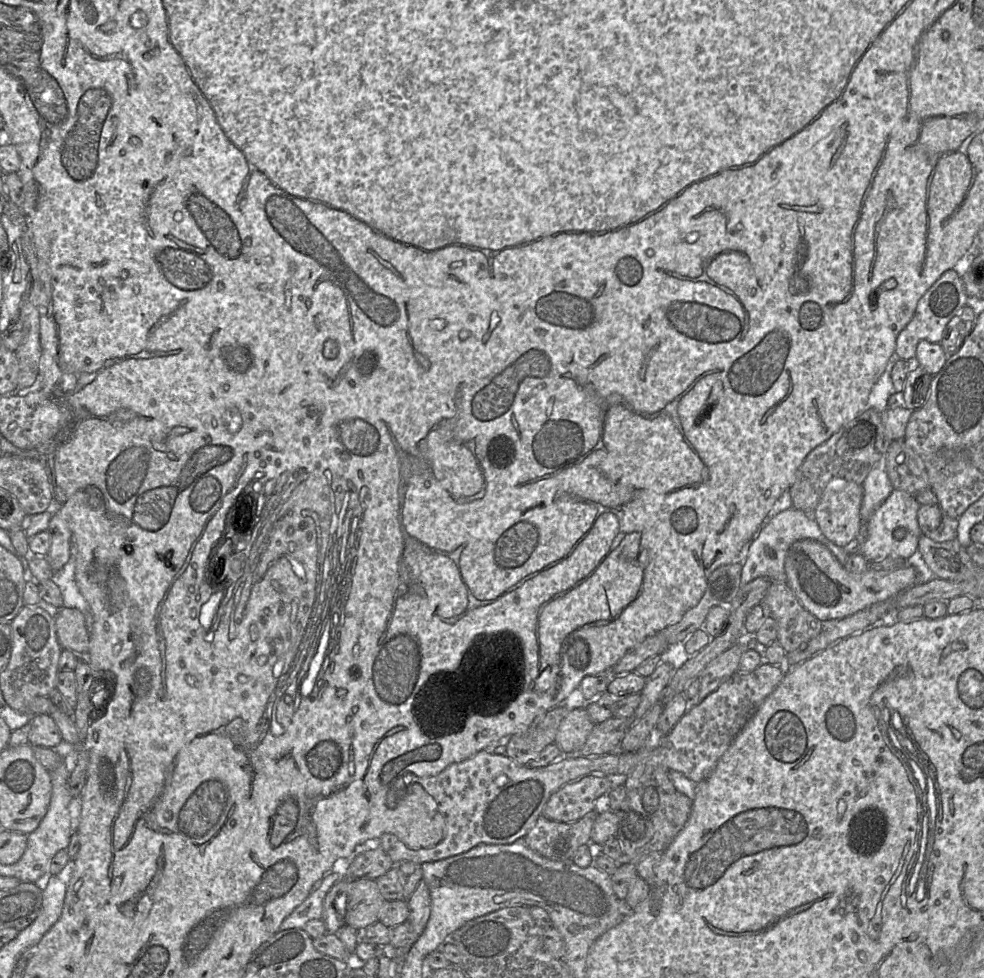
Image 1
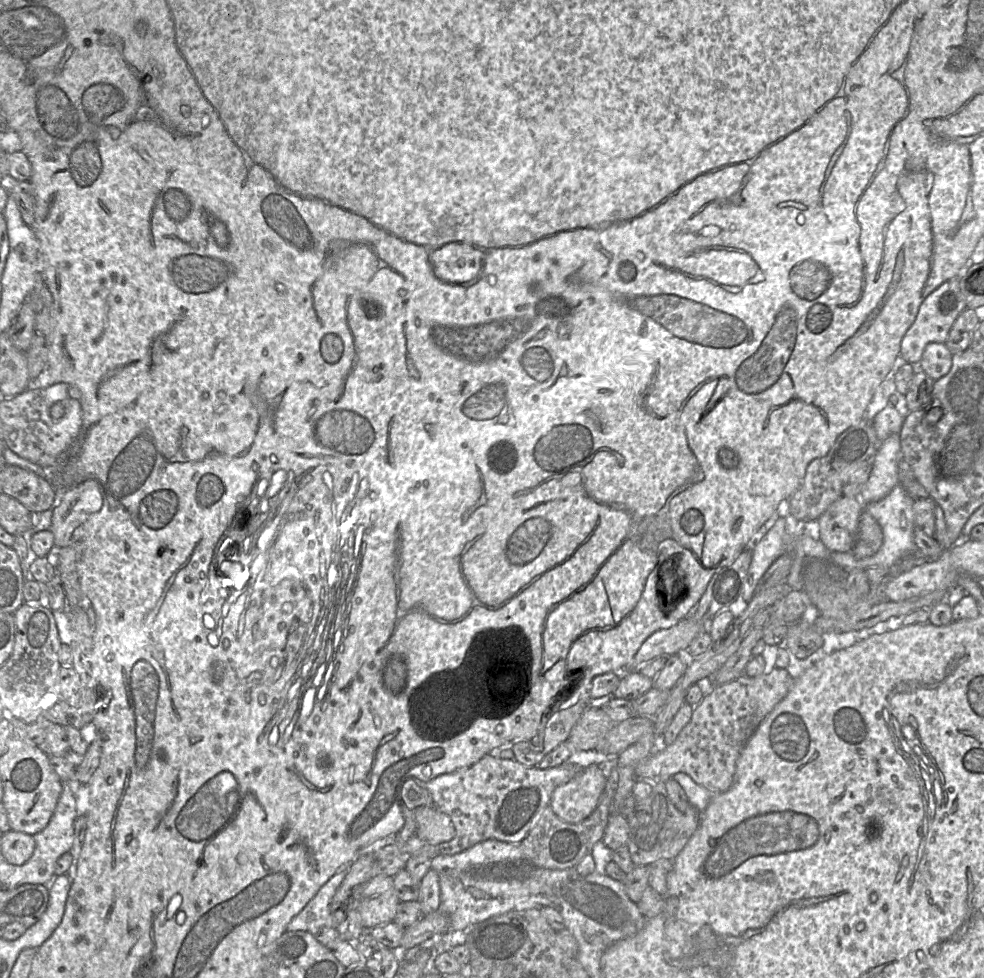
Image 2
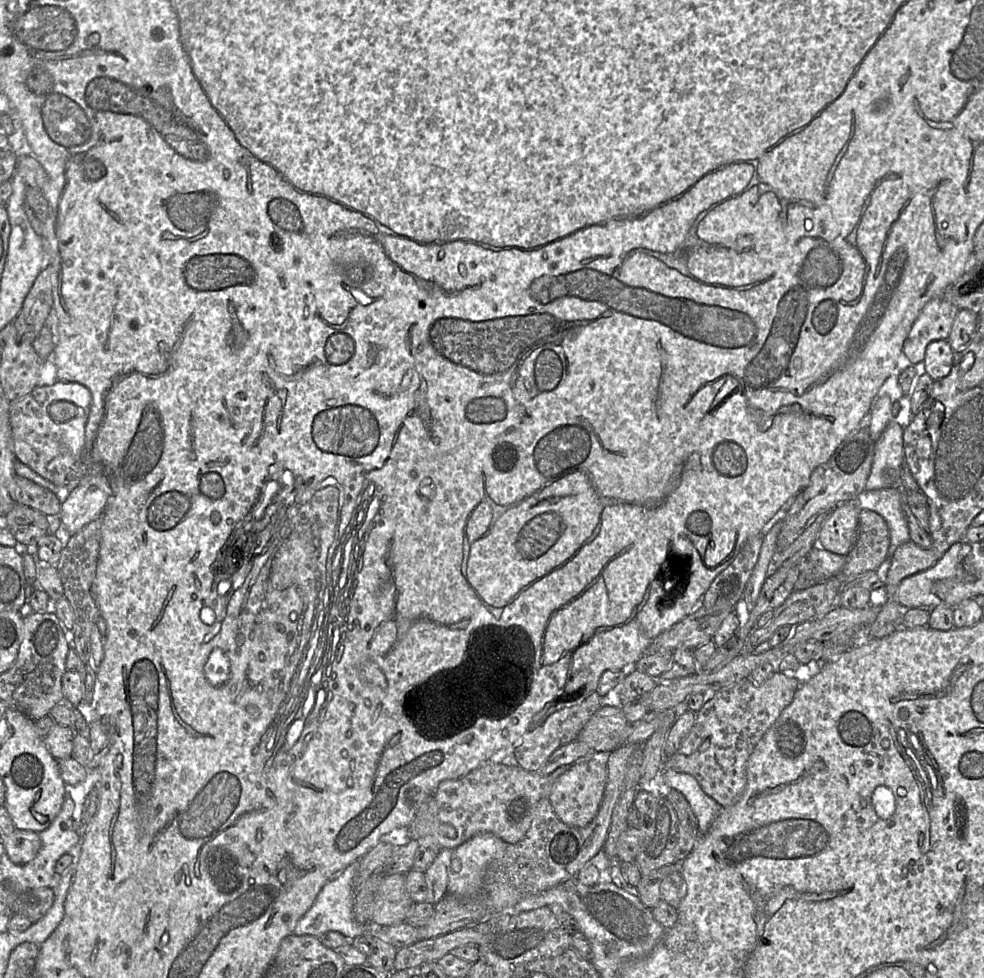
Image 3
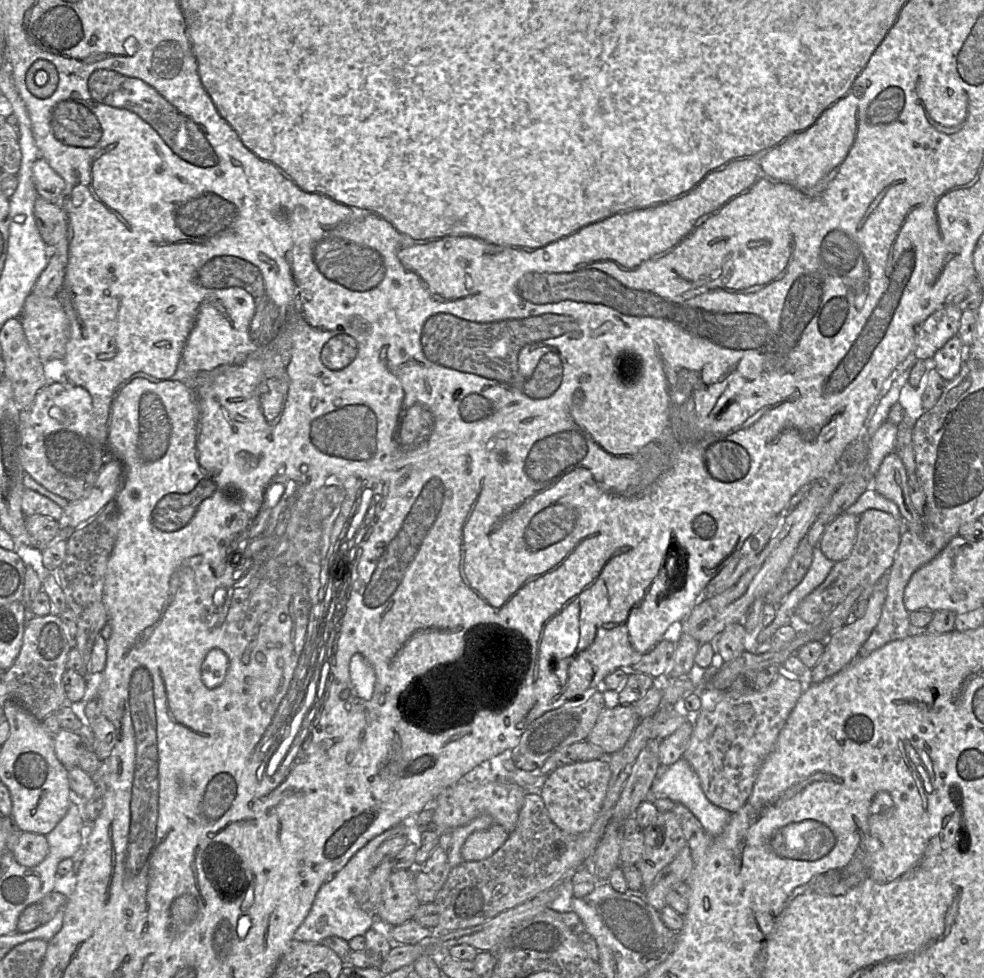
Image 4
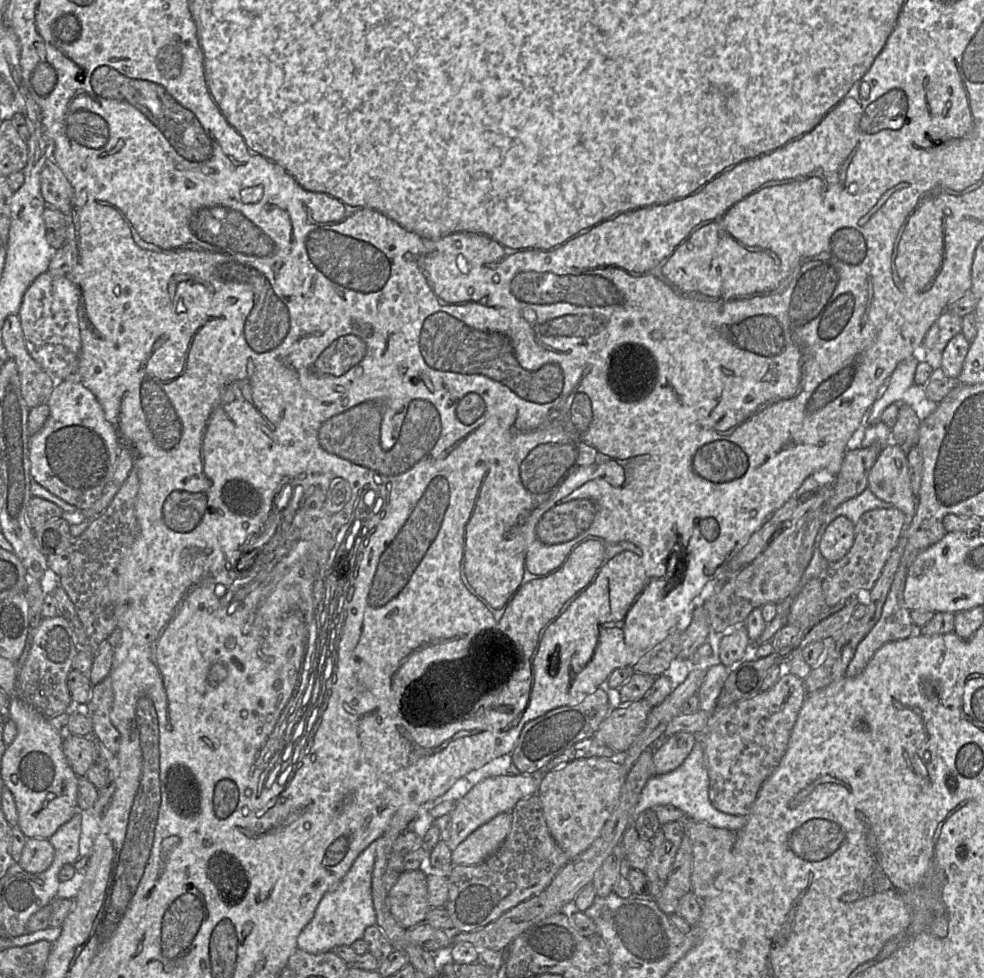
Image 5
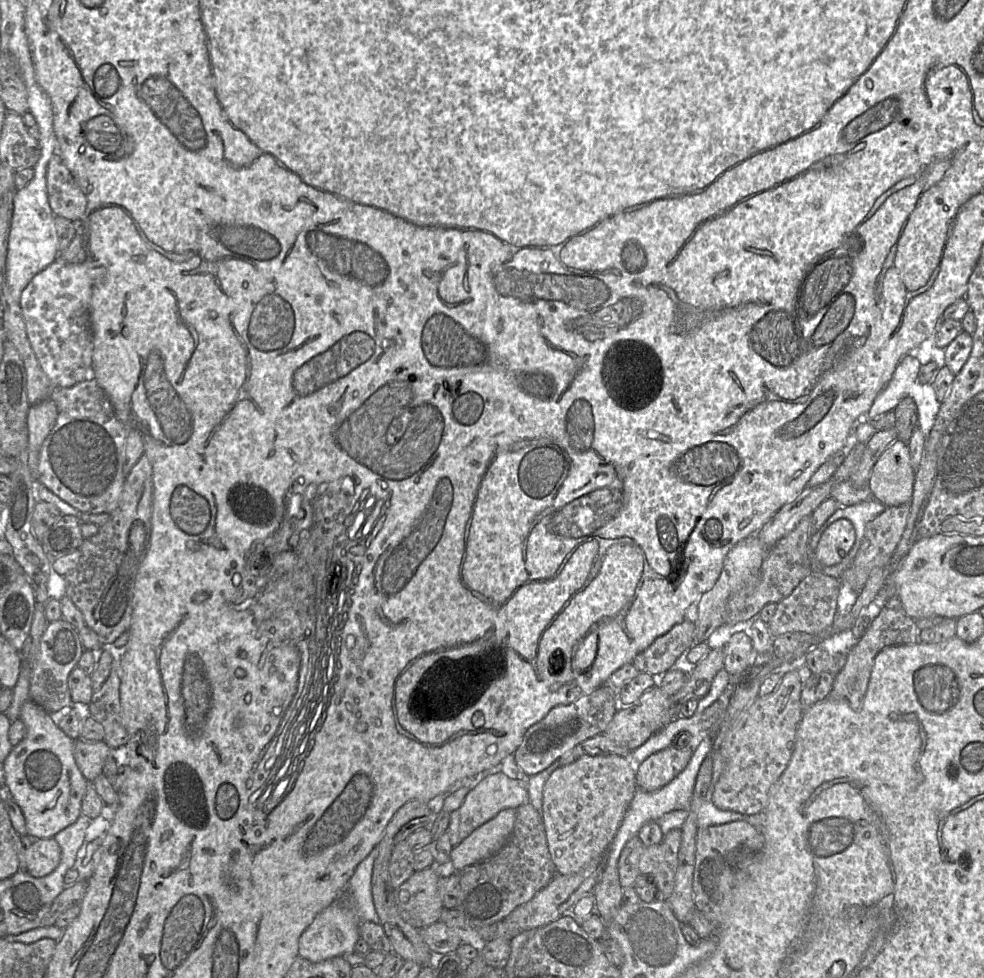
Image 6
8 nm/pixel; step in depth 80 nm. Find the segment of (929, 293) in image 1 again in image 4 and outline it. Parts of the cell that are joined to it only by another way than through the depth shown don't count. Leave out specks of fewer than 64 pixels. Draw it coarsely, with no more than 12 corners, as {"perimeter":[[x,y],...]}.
{"perimeter":[[947,303],[915,333],[918,360],[957,335],[962,311]]}

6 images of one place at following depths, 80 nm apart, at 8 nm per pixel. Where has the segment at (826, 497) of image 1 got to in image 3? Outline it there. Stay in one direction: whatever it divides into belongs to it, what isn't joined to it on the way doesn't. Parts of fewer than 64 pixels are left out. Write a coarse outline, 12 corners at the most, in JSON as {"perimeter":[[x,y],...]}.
{"perimeter":[[854,501],[835,507],[821,526],[819,546],[847,556],[856,541]]}

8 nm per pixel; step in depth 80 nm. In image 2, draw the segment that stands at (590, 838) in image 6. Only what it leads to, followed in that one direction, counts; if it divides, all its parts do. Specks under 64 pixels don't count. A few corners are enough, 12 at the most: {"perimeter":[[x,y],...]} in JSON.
{"perimeter":[[589,766],[552,793],[563,822],[580,823],[596,808],[606,771]]}

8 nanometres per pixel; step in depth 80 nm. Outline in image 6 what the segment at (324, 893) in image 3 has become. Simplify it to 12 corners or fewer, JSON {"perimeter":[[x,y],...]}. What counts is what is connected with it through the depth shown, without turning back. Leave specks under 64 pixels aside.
{"perimeter":[[378,844],[342,895],[299,939],[311,962],[355,951],[362,921],[379,923],[372,897]]}

